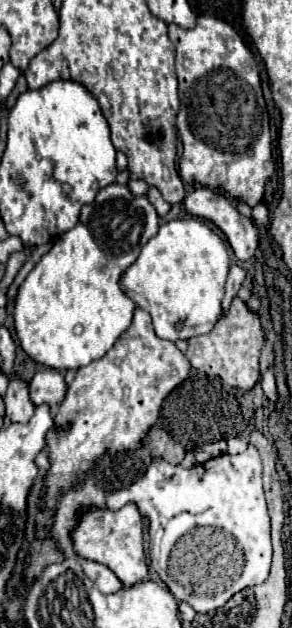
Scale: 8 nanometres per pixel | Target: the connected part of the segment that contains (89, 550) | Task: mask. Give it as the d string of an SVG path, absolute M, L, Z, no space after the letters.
M126 503L120 511L110 511L106 507L84 509L78 515L78 523L70 531L70 539L78 557L110 567L126 587L140 583L148 575L148 565L142 547L142 515L134 503Z

